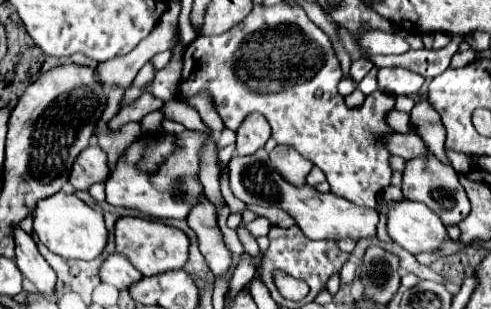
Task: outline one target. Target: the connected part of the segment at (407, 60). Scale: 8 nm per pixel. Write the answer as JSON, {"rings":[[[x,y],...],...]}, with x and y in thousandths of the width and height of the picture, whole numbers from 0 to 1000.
{"rings":[[[925,117],[916,129],[912,149],[904,149],[900,162],[847,162],[847,168],[831,168],[831,175],[819,175],[819,181],[782,181],[782,175],[766,175],[766,181],[754,181],[749,168],[737,168],[766,220],[778,220],[778,214],[819,214],[827,227],[839,227],[872,259],[888,252],[892,239],[900,239],[912,214],[916,214],[916,188],[933,168],[937,142],[941,142],[945,117]]]}

